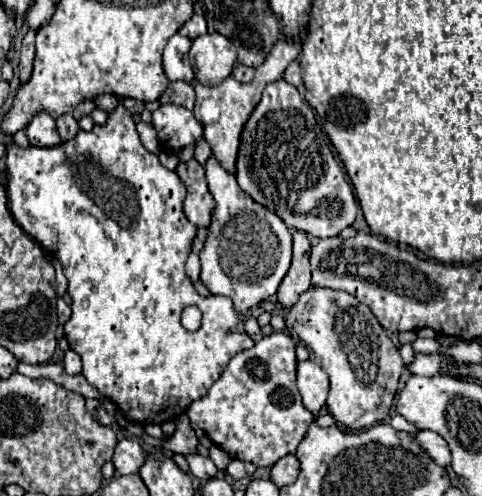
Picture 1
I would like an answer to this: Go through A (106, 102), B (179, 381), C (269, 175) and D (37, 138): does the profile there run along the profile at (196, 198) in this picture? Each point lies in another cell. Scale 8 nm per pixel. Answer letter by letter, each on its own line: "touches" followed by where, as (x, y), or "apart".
A: apart
B: touches (183, 200)
C: apart
D: apart

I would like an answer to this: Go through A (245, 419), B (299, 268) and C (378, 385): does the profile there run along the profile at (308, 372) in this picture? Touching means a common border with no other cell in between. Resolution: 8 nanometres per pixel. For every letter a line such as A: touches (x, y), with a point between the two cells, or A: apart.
A: touches (300, 393)
B: apart
C: touches (326, 374)

